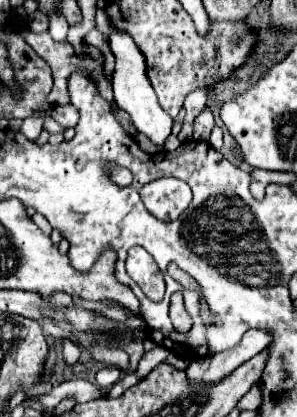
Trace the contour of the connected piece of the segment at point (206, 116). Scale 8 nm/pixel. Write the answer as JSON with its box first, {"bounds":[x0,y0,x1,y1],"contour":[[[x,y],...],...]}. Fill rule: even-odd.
{"bounds":[194,107,214,141],"contour":[[[204,107],[202,113],[194,121],[194,139],[196,141],[208,141],[212,127],[214,127],[214,115],[208,107]]]}

